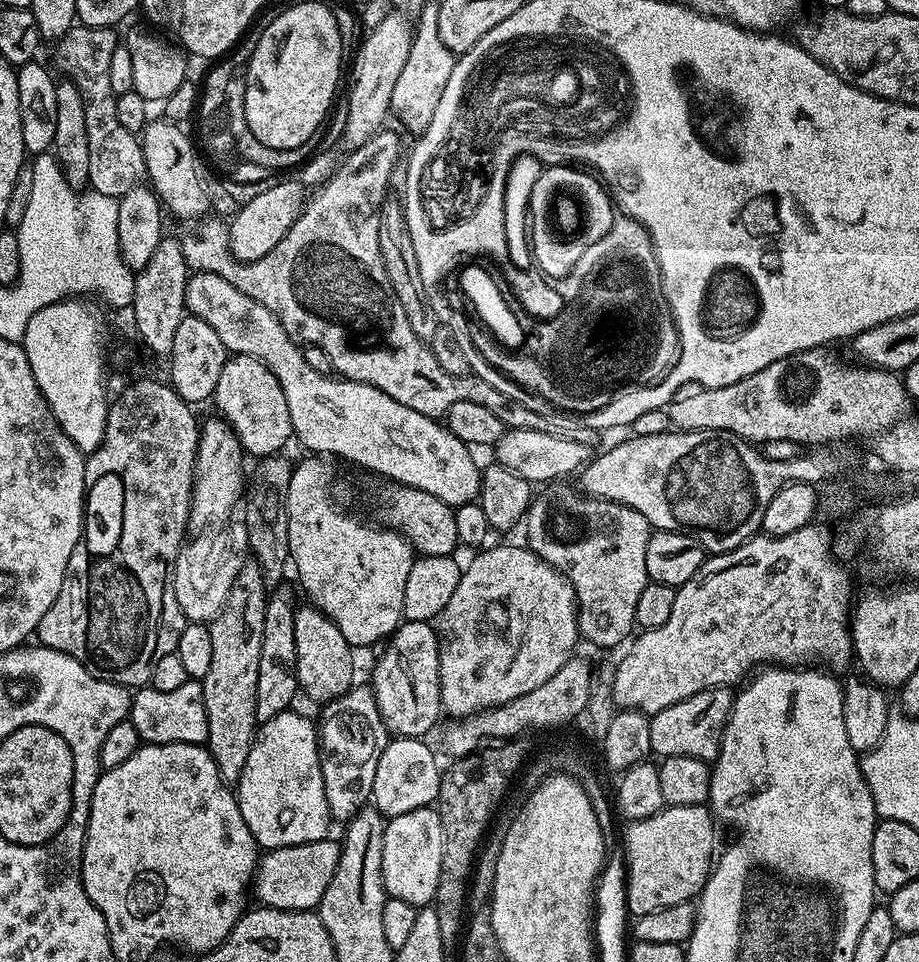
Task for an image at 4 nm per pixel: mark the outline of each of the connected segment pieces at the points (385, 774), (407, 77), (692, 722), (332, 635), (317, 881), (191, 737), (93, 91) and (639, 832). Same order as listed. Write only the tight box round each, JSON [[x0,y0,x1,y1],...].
[[371,738,442,818],[390,2,457,134],[650,687,734,762],[294,606,356,700],[254,839,341,912],[130,678,208,744],[55,26,146,198],[622,804,718,917]]

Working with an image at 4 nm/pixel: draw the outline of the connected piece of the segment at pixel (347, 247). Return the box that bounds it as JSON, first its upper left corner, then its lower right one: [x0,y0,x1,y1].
[178,130,549,431]

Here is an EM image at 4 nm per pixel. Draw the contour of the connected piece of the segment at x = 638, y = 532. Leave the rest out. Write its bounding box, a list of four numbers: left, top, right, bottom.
[526,482,650,648]

